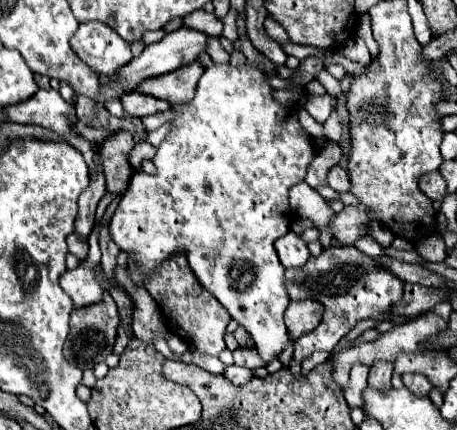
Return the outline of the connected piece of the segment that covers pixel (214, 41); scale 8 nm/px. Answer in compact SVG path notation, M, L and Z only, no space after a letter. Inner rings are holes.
M208 37L208 55L212 57L212 61L228 61L228 53L224 51L224 47L220 45L218 37Z

